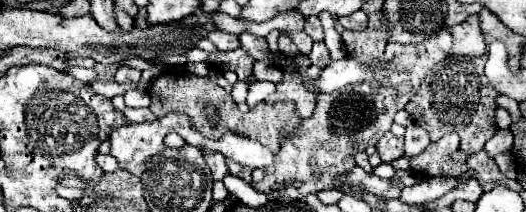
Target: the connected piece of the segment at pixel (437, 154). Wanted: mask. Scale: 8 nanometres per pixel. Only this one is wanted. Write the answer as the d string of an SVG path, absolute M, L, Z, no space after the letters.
M457 132L445 134L441 140L431 142L423 154L409 156L411 170L421 176L461 176L467 168L465 164L451 162L451 152L459 148Z

